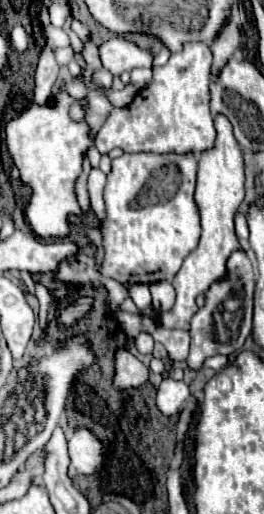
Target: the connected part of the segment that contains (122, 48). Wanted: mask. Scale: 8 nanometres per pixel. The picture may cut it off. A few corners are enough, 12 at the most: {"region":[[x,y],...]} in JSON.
{"region":[[123,37],[99,45],[107,71],[121,75],[151,67],[151,53]]}

